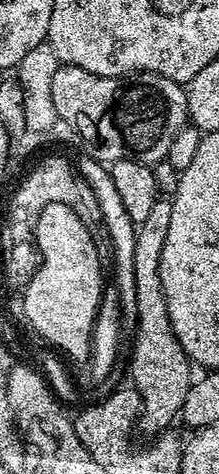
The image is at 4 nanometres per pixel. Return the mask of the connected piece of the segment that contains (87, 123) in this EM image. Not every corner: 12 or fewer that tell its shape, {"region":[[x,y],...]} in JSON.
{"region":[[62,64],[59,119],[103,164],[165,163],[190,116],[183,83]]}

